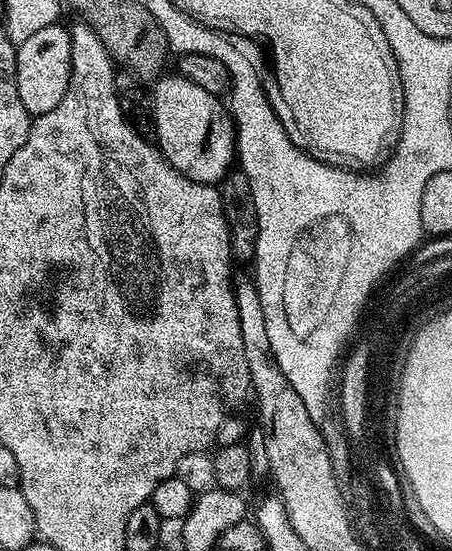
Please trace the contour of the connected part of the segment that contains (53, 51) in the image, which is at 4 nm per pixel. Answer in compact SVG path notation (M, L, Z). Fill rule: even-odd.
M59 21L46 28L34 32L24 42L16 46L16 79L18 80L18 96L22 96L22 104L30 116L50 112L66 96L66 88L70 84L72 65L70 64L71 29Z

